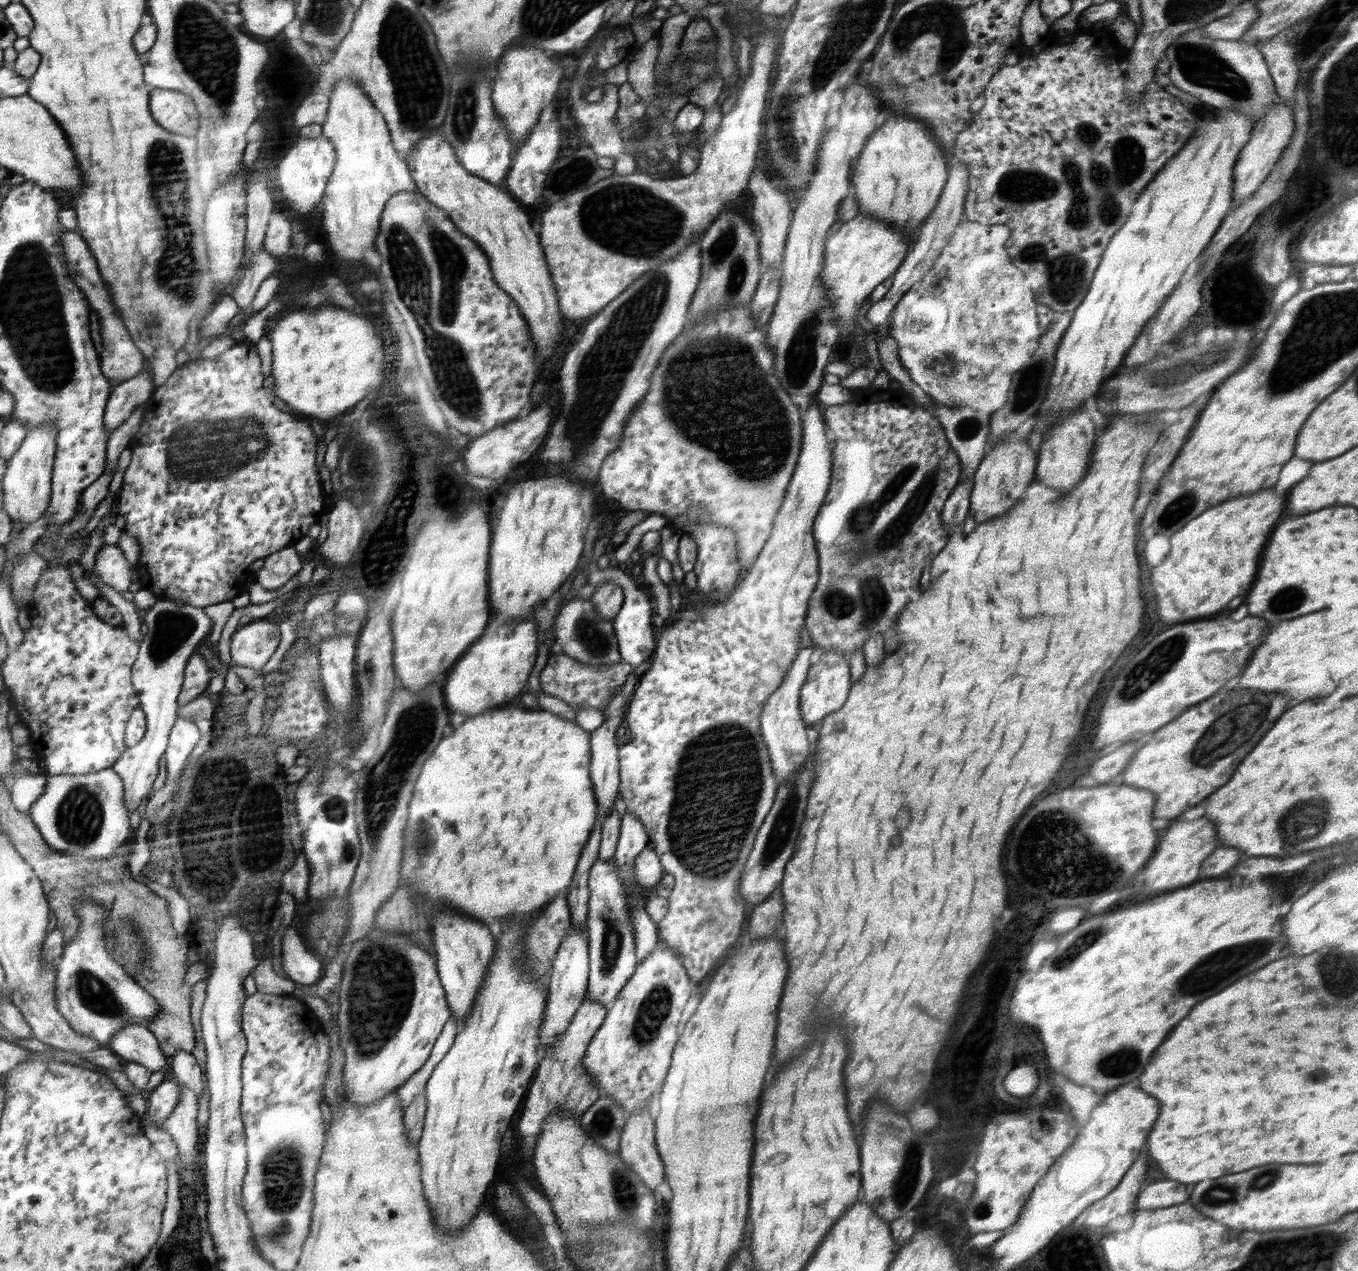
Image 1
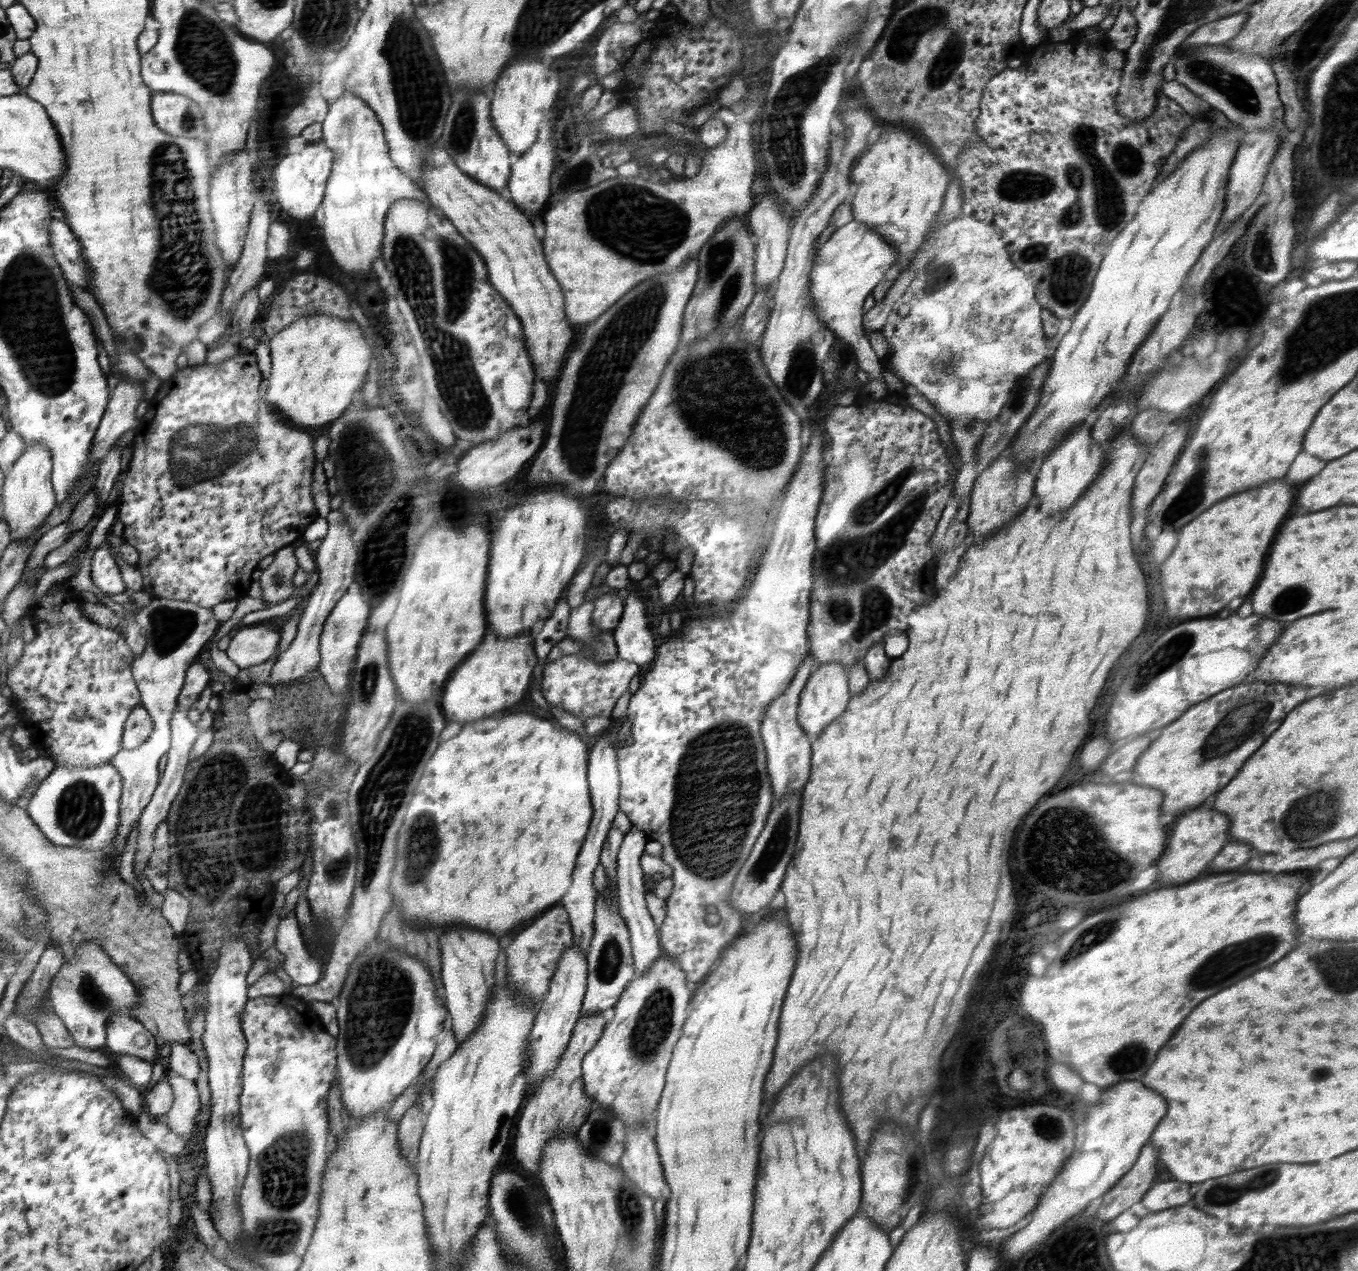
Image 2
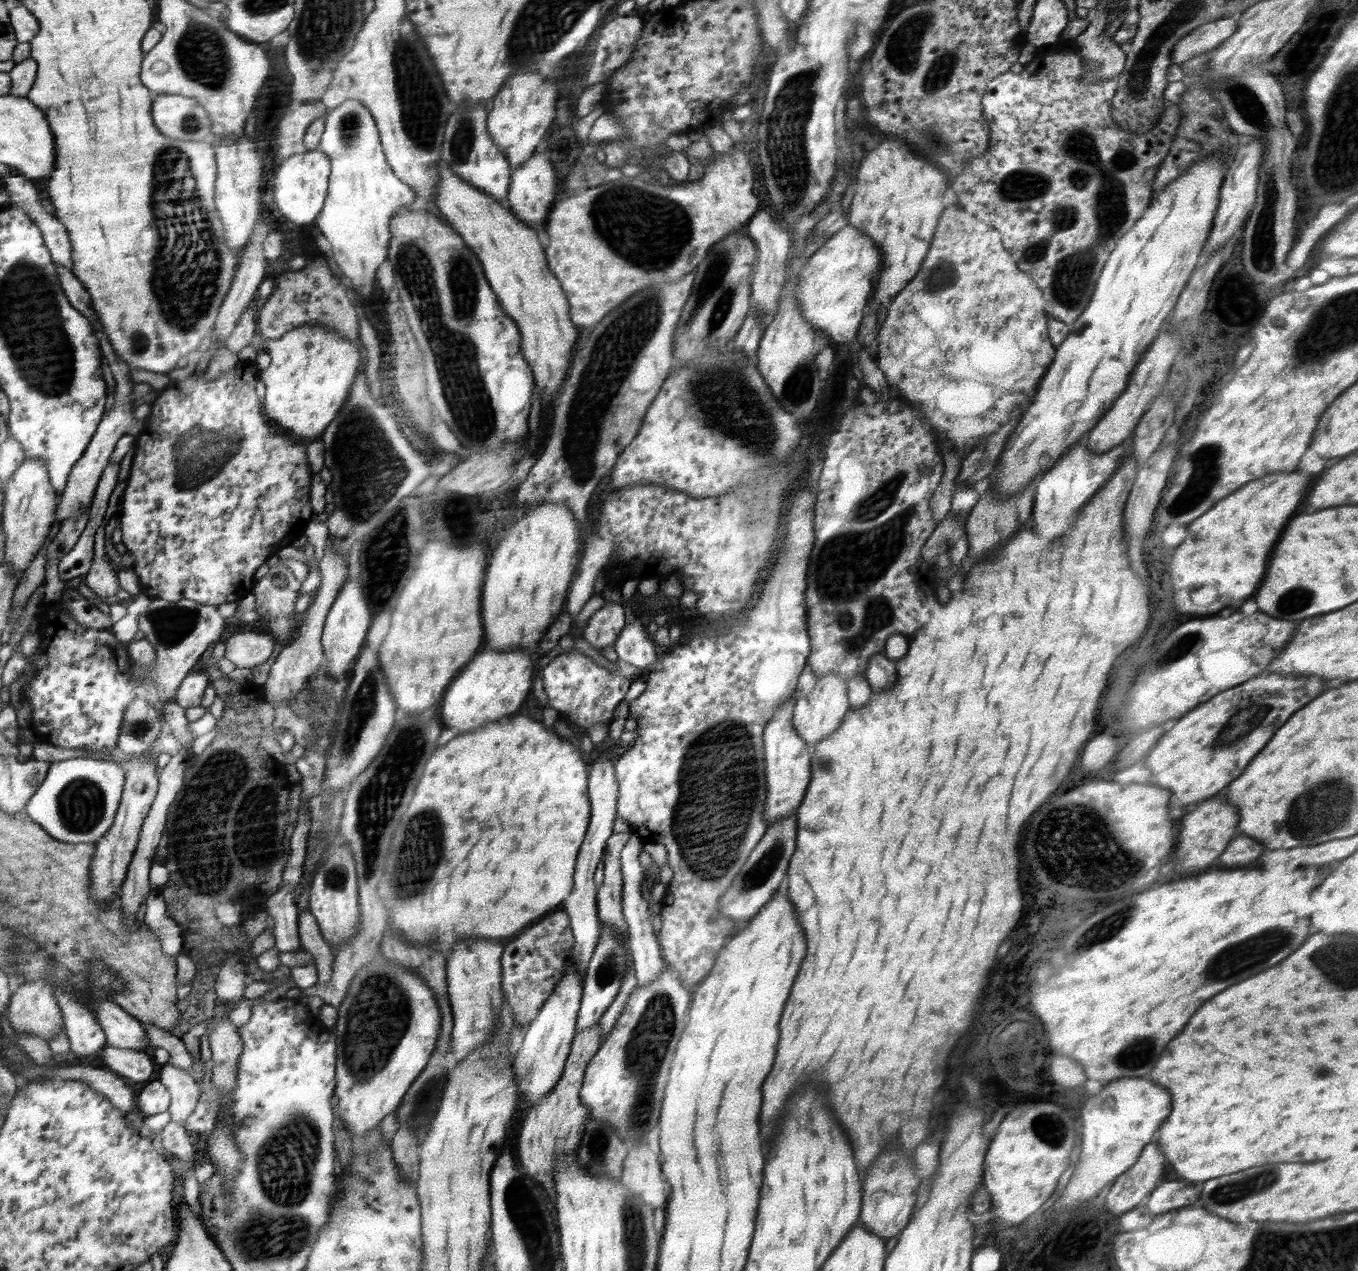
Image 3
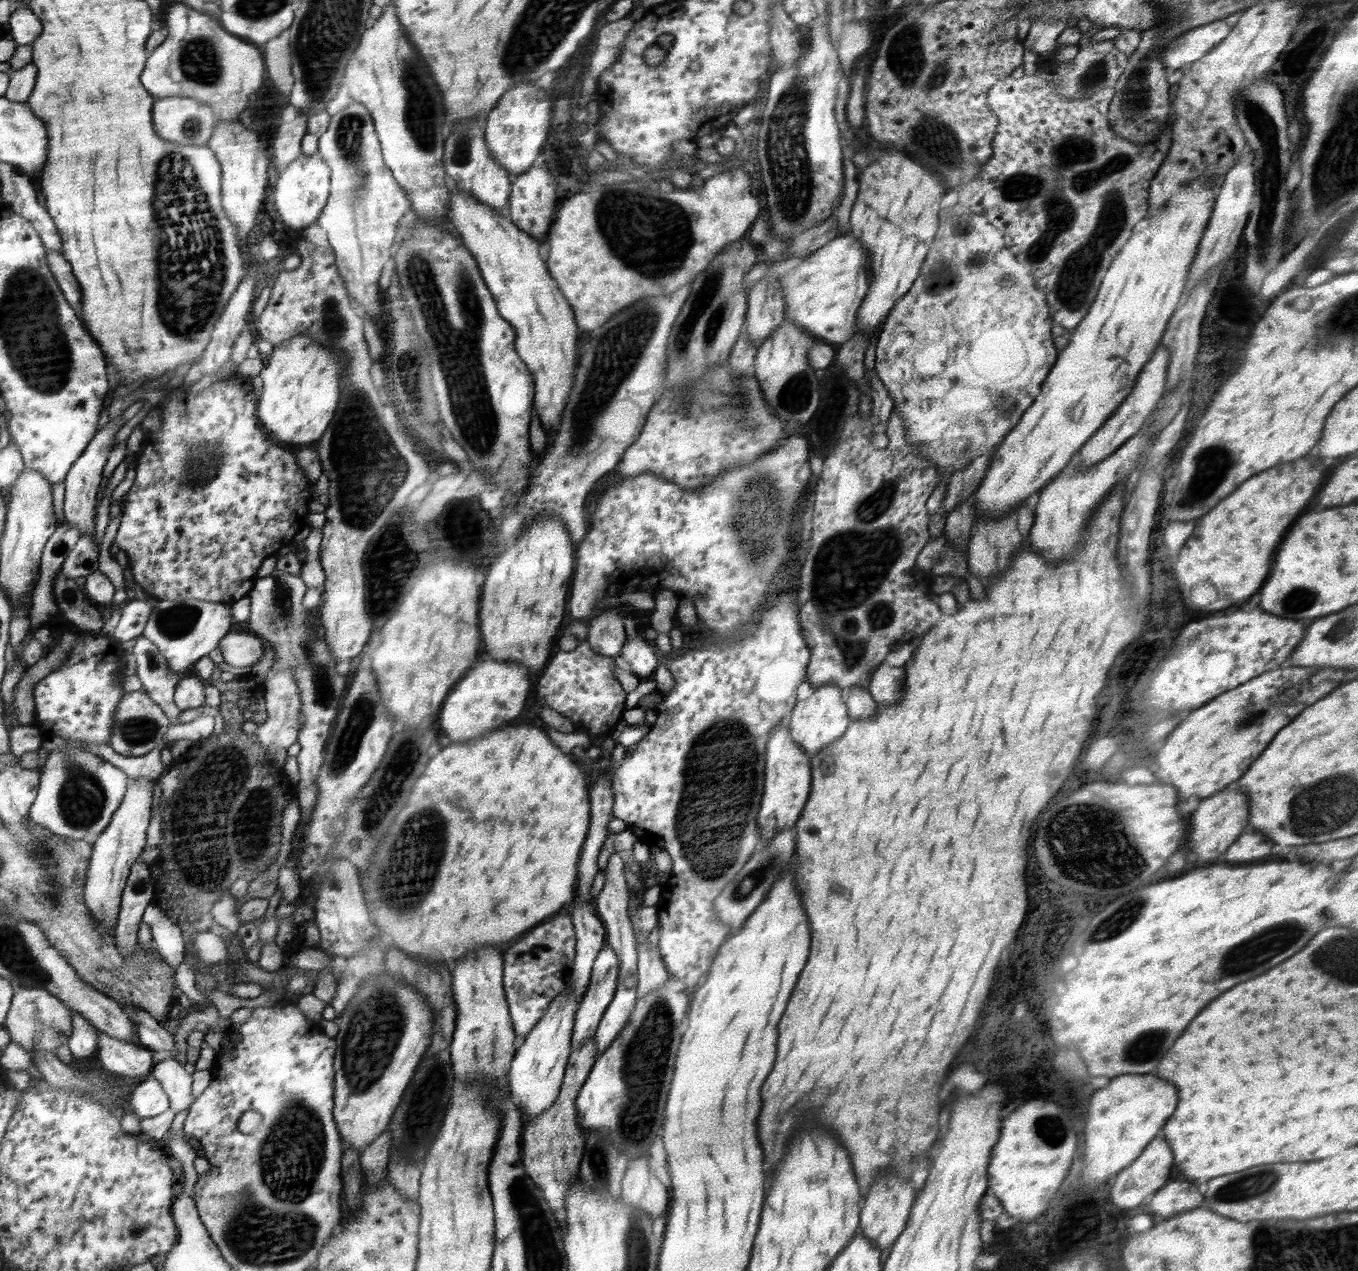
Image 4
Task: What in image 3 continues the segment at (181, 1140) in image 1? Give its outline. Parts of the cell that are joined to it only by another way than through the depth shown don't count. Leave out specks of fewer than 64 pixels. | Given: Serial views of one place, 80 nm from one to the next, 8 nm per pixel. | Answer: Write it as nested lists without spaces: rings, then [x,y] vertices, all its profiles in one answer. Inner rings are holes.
[[[170,1061],[157,1066],[156,1079],[159,1080],[171,1095],[171,1104],[168,1111],[171,1112],[172,1121],[180,1121],[185,1125],[186,1119],[196,1109],[196,1104],[200,1100],[201,1092],[197,1085],[197,1081],[190,1076],[188,1071],[181,1068],[176,1068]]]

